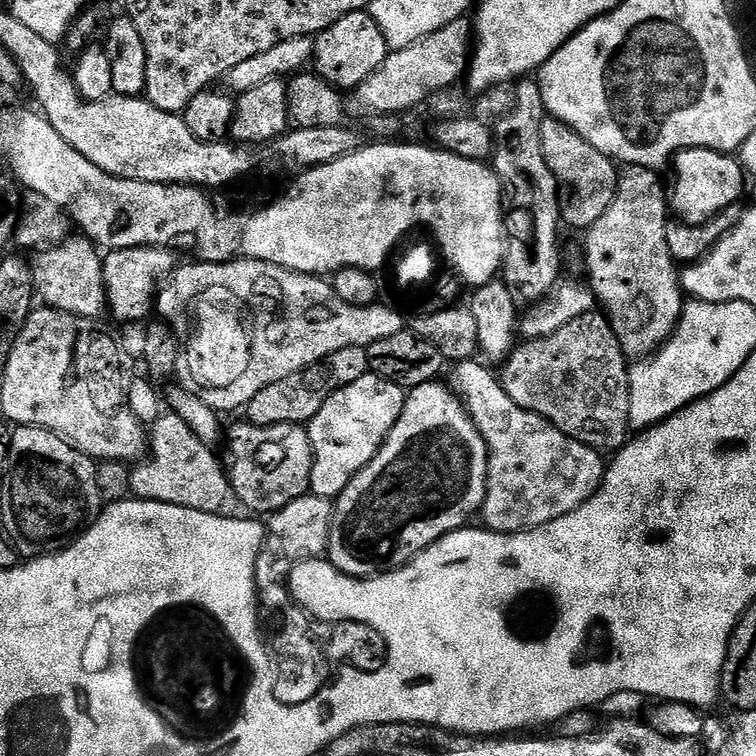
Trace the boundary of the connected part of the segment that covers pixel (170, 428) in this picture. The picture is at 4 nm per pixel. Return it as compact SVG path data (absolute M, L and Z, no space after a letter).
M173 412L163 413L149 429L148 457L139 461L131 469L132 496L140 500L160 501L163 504L178 505L184 509L198 510L202 513L219 513L226 500L230 498L230 485L223 463L216 458L208 444L202 442L190 426Z

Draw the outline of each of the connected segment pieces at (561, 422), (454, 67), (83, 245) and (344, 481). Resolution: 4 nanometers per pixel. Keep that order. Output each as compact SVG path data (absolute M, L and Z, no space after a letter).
M593 310L584 315L579 315L574 318L574 321L568 322L562 329L556 331L552 335L548 335L546 339L530 340L517 345L513 349L511 355L507 360L503 361L498 374L498 379L506 390L506 394L510 395L518 406L521 406L527 412L538 414L540 417L546 418L556 429L562 430L564 436L572 437L576 441L582 442L584 445L590 446L592 449L599 452L617 452L620 451L627 444L630 436L630 390L629 390L629 365L628 357L621 348L621 343L618 342L618 336L615 334L612 324L609 322L607 316L601 311Z
M465 18L450 22L450 26L442 26L442 30L434 30L434 34L426 34L426 38L418 38L418 42L410 42L397 52L389 51L387 58L355 89L362 103L376 114L405 114L418 104L429 101L433 96L451 89L465 77L468 71L470 53L474 47L474 24Z
M73 234L54 248L41 248L31 257L32 287L49 308L69 312L72 316L85 316L99 321L108 307L104 292L104 262L102 252L83 234Z
M369 374L358 378L358 382L350 382L350 386L326 398L326 406L322 406L322 410L318 410L318 414L314 414L314 418L306 425L308 437L312 443L311 495L332 500L340 496L342 490L346 490L346 486L350 486L355 476L380 452L385 438L388 437L390 430L396 425L402 414L405 395L405 389L398 387L394 382L375 374Z

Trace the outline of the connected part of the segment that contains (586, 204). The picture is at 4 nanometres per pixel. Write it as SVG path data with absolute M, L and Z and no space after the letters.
M545 118L542 122L542 154L546 158L546 166L550 166L554 178L562 189L560 193L561 221L567 227L569 224L570 227L580 228L580 230L587 230L590 226L594 226L594 222L598 222L598 218L602 218L602 214L606 214L610 202L614 202L616 197L617 165L606 154L594 150L594 146L590 146L590 142L586 142L586 138L582 138L582 134L578 134L570 126L566 126L566 122L551 118Z

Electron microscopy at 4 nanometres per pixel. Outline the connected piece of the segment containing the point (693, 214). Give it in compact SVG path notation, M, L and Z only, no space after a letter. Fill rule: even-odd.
M688 148L674 158L676 189L670 192L670 208L685 224L701 224L726 206L737 203L744 192L746 173L735 155L709 148Z

